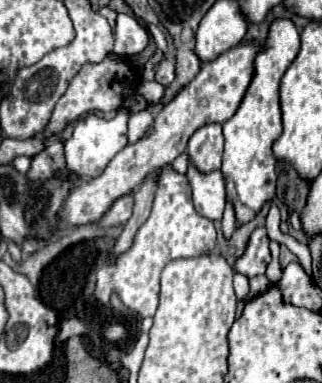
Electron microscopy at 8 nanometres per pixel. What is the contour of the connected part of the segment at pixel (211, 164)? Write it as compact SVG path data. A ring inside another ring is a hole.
M219 123L203 125L199 127L191 139L189 139L189 149L187 149L191 161L195 167L203 173L211 173L221 169L221 159L223 159L223 133Z

